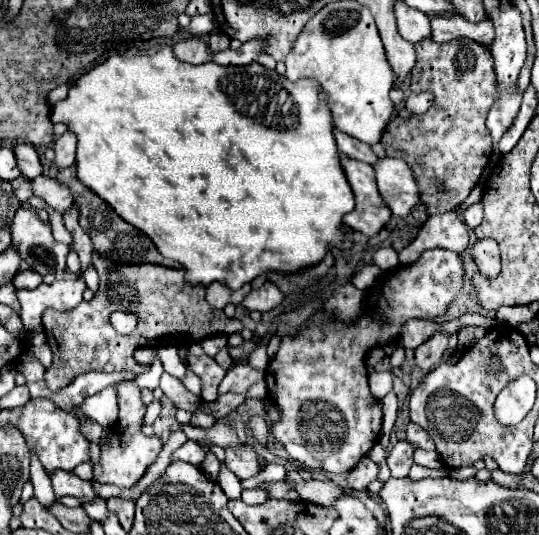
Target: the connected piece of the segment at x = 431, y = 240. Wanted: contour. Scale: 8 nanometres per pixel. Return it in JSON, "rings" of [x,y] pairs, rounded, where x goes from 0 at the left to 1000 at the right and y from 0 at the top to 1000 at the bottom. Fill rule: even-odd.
{"rings":[[[842,393],[827,400],[798,404],[790,419],[779,426],[776,441],[742,467],[738,482],[746,493],[761,493],[779,479],[779,471],[813,460],[850,475],[857,475],[868,464],[868,426],[846,404]]]}

